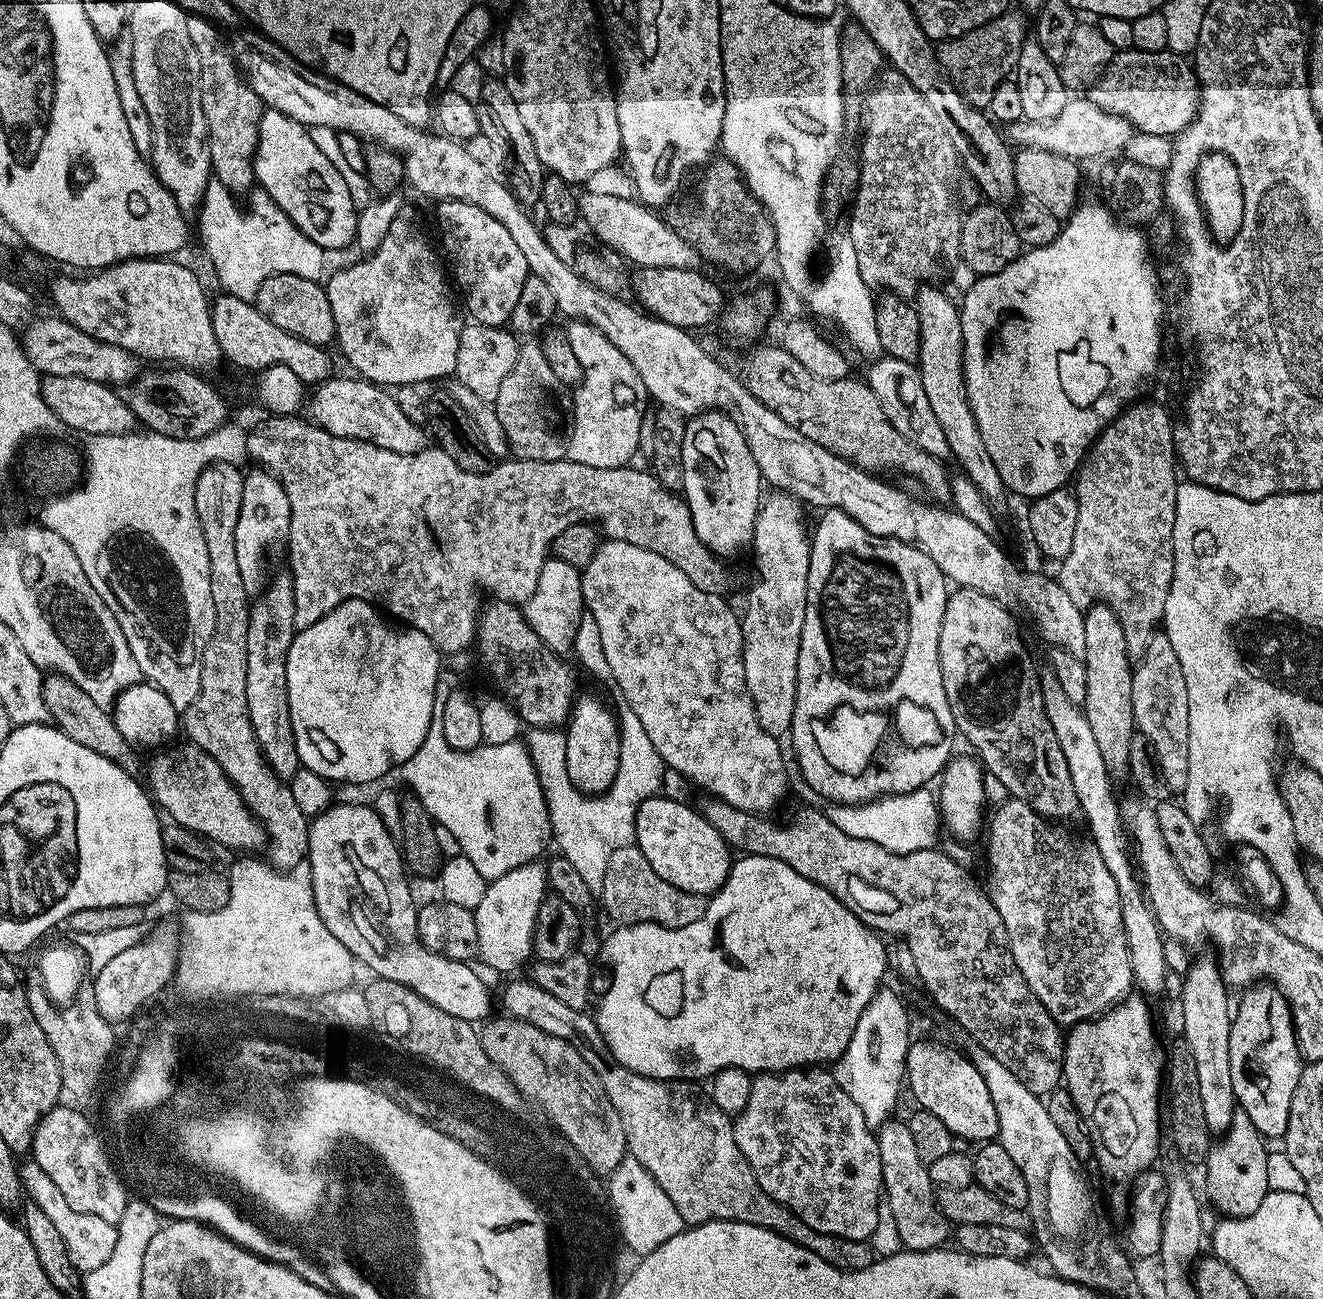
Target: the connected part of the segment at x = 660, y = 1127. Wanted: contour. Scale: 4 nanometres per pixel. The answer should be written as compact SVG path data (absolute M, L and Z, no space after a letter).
M512 978L508 985L504 988L504 1008L509 1017L514 1020L527 1020L528 1023L538 1026L538 1030L546 1030L546 1034L554 1034L554 1038L562 1038L570 1046L574 1046L574 1050L578 1050L578 1054L582 1054L586 1066L590 1066L590 1070L594 1070L594 1074L598 1074L598 1078L602 1082L602 1090L604 1096L610 1098L610 1106L614 1106L614 1110L618 1110L618 1118L622 1118L622 1130L626 1134L626 1142L628 1143L628 1151L638 1162L642 1162L642 1166L646 1166L648 1173L654 1178L654 1182L658 1182L658 1186L662 1186L662 1190L666 1194L666 1198L670 1198L670 1202L674 1202L674 1210L678 1210L678 1214L682 1214L685 1225L695 1226L705 1224L711 1220L733 1220L734 1222L746 1222L750 1226L762 1226L766 1230L770 1230L779 1236L785 1236L787 1240L792 1240L800 1248L810 1250L814 1254L818 1254L818 1258L822 1258L822 1262L830 1262L830 1266L841 1268L847 1272L857 1272L858 1270L866 1270L866 1266L870 1266L874 1259L873 1249L870 1243L862 1240L851 1240L850 1238L838 1238L834 1234L822 1234L818 1230L814 1230L810 1226L806 1226L806 1222L802 1222L802 1218L798 1218L786 1206L782 1206L774 1198L770 1198L770 1194L766 1194L766 1190L762 1190L762 1186L758 1186L758 1178L754 1178L754 1174L750 1170L750 1162L746 1162L746 1158L742 1154L742 1150L738 1150L736 1139L732 1133L734 1127L733 1121L722 1110L718 1110L718 1106L714 1106L711 1095L707 1091L700 1089L701 1085L696 1082L686 1080L655 1080L654 1078L646 1078L637 1072L631 1072L626 1066L622 1066L614 1058L614 1054L610 1054L608 1049L608 1041L602 1038L602 1034L598 1030L595 1019L587 1011L579 1012L578 1010L570 1010L570 1006L566 1006L566 1002L562 1002L562 998L554 998L554 994L550 994L546 990L542 990L542 986L533 984L531 979L516 980L520 978Z

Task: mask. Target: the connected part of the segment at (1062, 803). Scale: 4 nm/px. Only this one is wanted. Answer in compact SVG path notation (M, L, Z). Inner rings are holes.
M957 587L951 593L946 602L946 614L942 614L942 634L938 642L938 654L940 655L940 669L942 670L942 686L946 690L946 698L950 702L950 710L954 714L957 733L964 736L976 747L975 755L981 765L986 769L987 775L992 776L1008 791L1009 797L1021 800L1030 805L1039 816L1045 817L1053 822L1064 822L1072 815L1080 812L1080 803L1074 794L1074 782L1070 782L1070 766L1066 766L1066 757L1062 755L1062 746L1058 746L1058 738L1054 738L1054 730L1046 718L1044 709L1044 699L1040 693L1040 678L1038 667L1032 661L1032 656L1028 653L1028 648L1024 645L1024 640L1020 637L1020 628L1016 625L1016 620L1011 611L999 604L994 598L986 598L986 594L978 594L973 588Z

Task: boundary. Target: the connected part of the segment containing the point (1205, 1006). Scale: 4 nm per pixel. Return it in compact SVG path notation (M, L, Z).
M1209 956L1194 961L1184 976L1184 985L1180 988L1180 1016L1184 1019L1182 1039L1190 1046L1194 1062L1198 1062L1198 1087L1208 1128L1213 1134L1223 1134L1238 1111L1234 1082L1230 1082L1230 1030L1234 1004L1228 1001L1230 989L1224 983L1219 963Z

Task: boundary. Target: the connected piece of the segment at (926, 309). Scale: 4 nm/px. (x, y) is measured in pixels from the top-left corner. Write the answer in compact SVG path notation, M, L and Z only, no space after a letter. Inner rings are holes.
M924 286L914 297L914 307L920 323L920 354L918 367L930 405L944 429L949 443L951 457L957 459L963 473L976 484L978 490L988 498L1005 491L998 466L982 442L982 430L978 428L976 415L968 401L968 391L964 385L964 343L962 342L962 322L957 301L952 301L936 286Z

